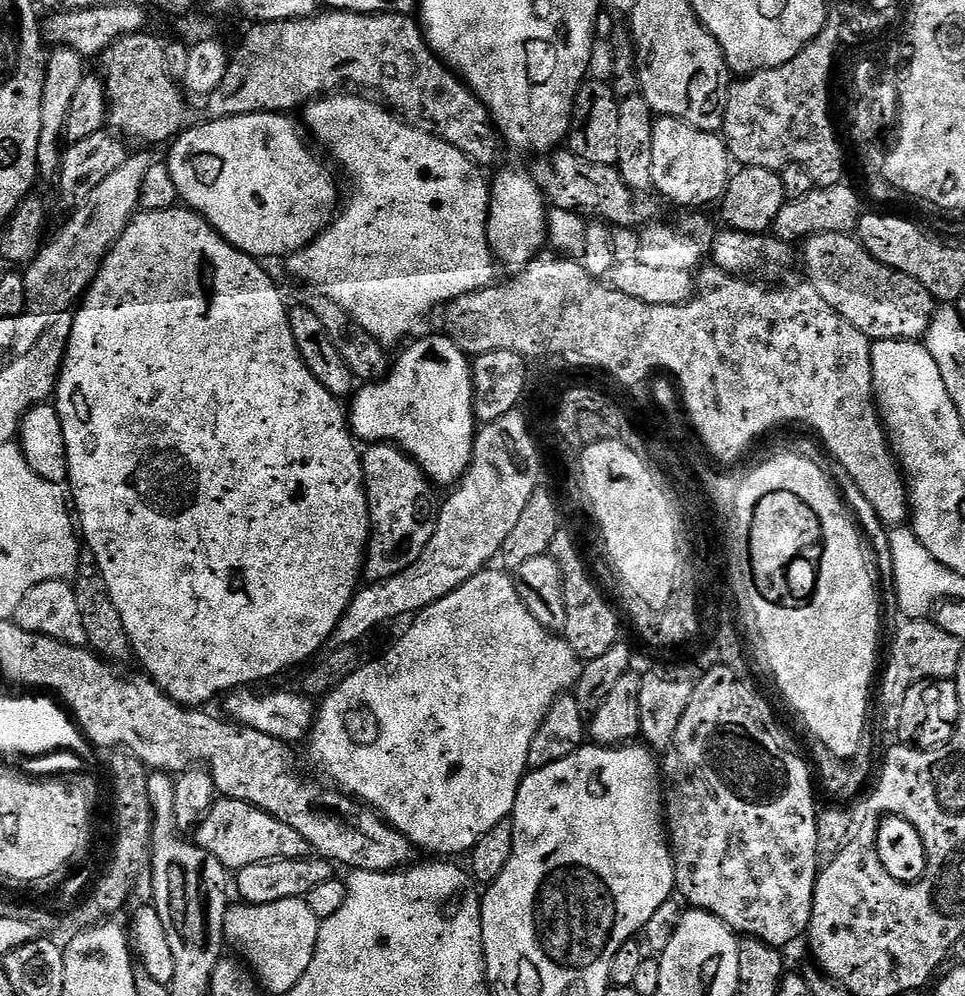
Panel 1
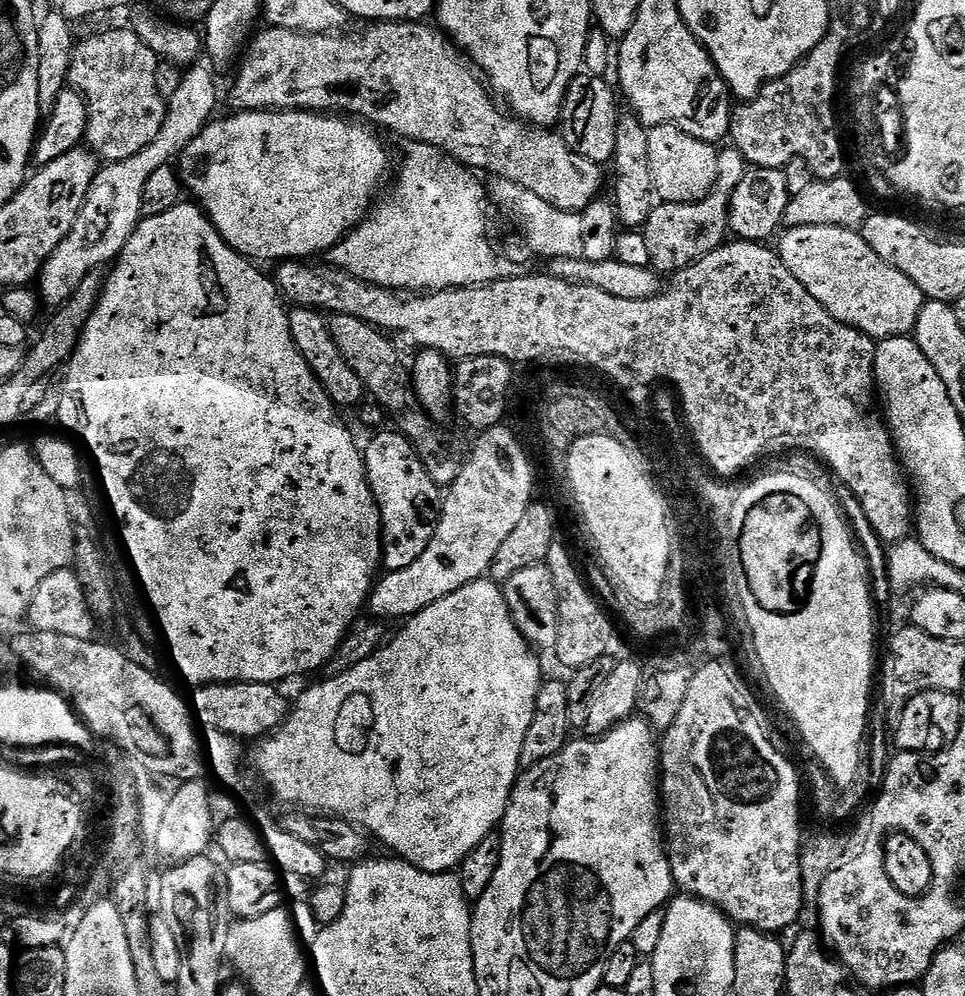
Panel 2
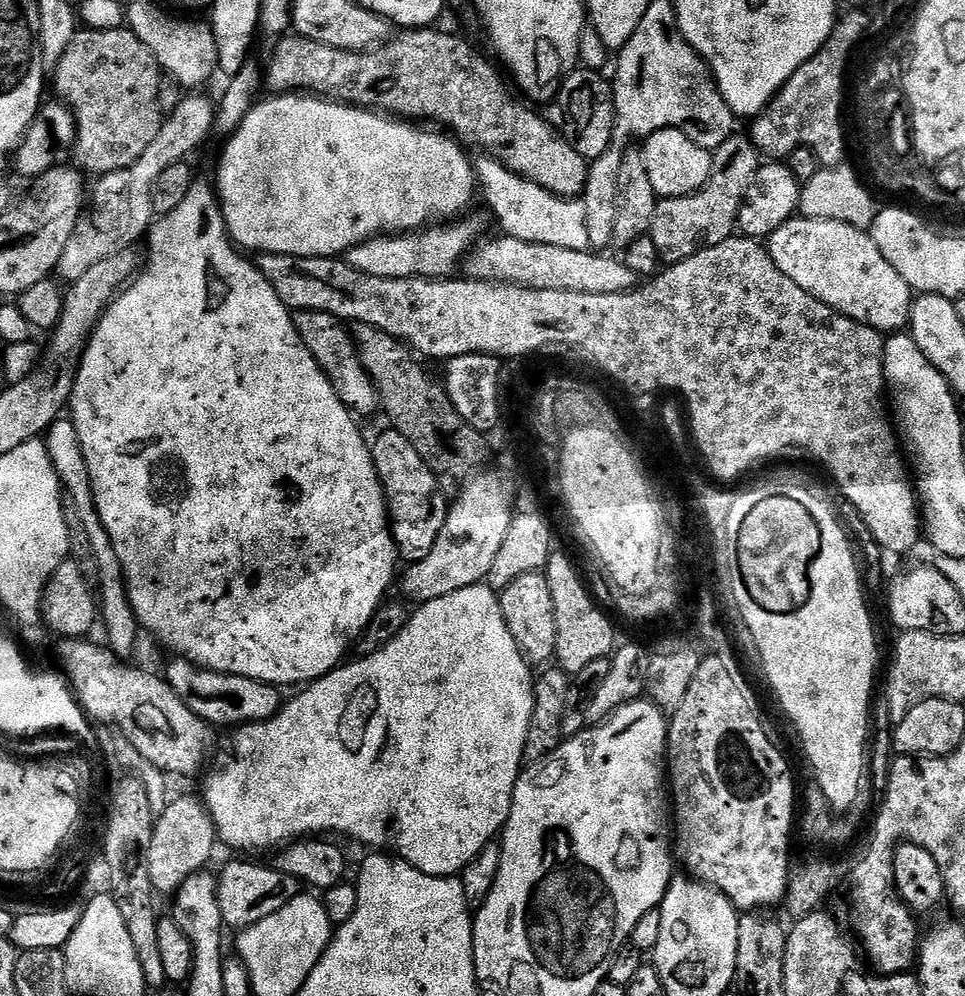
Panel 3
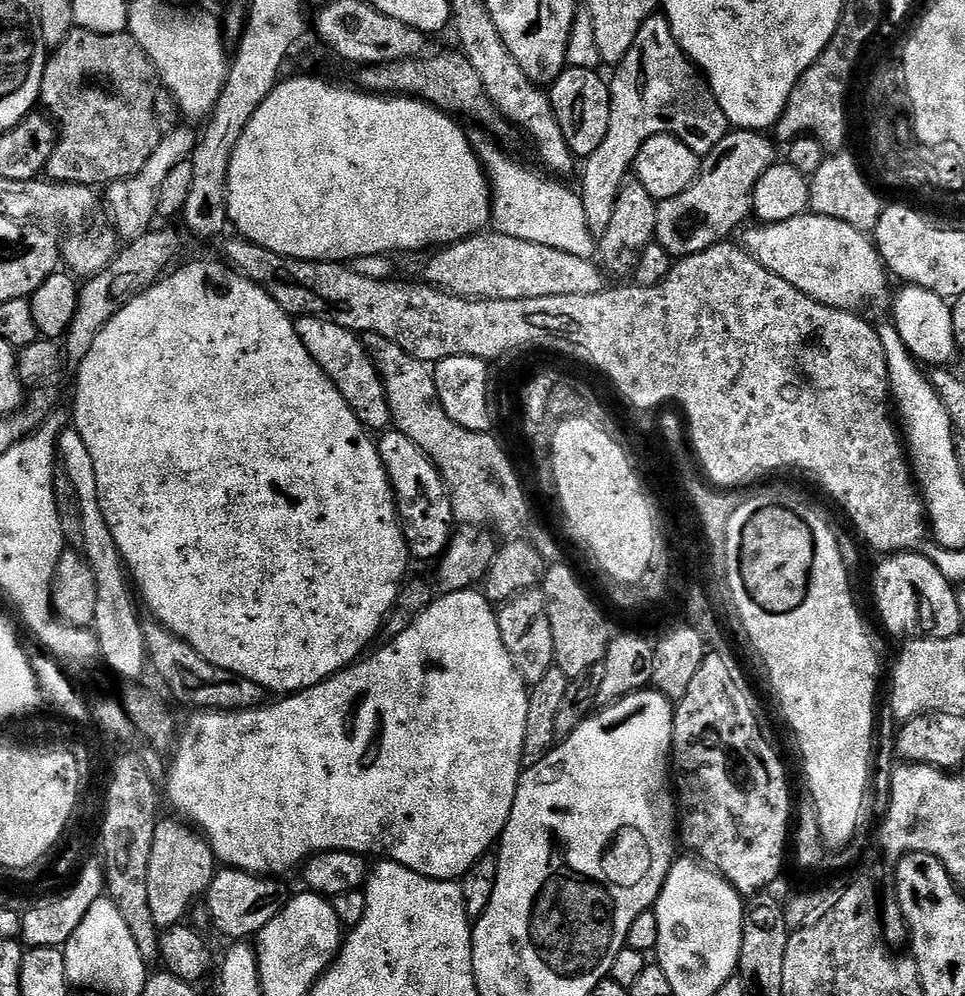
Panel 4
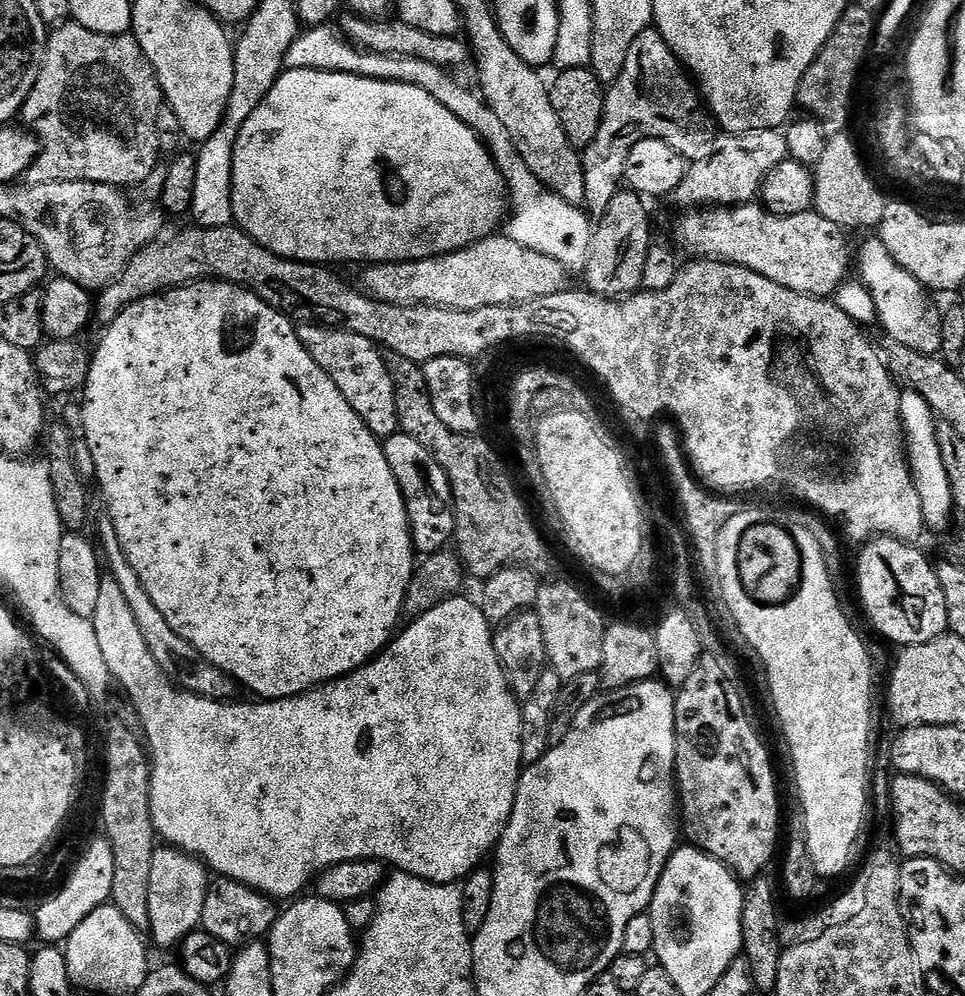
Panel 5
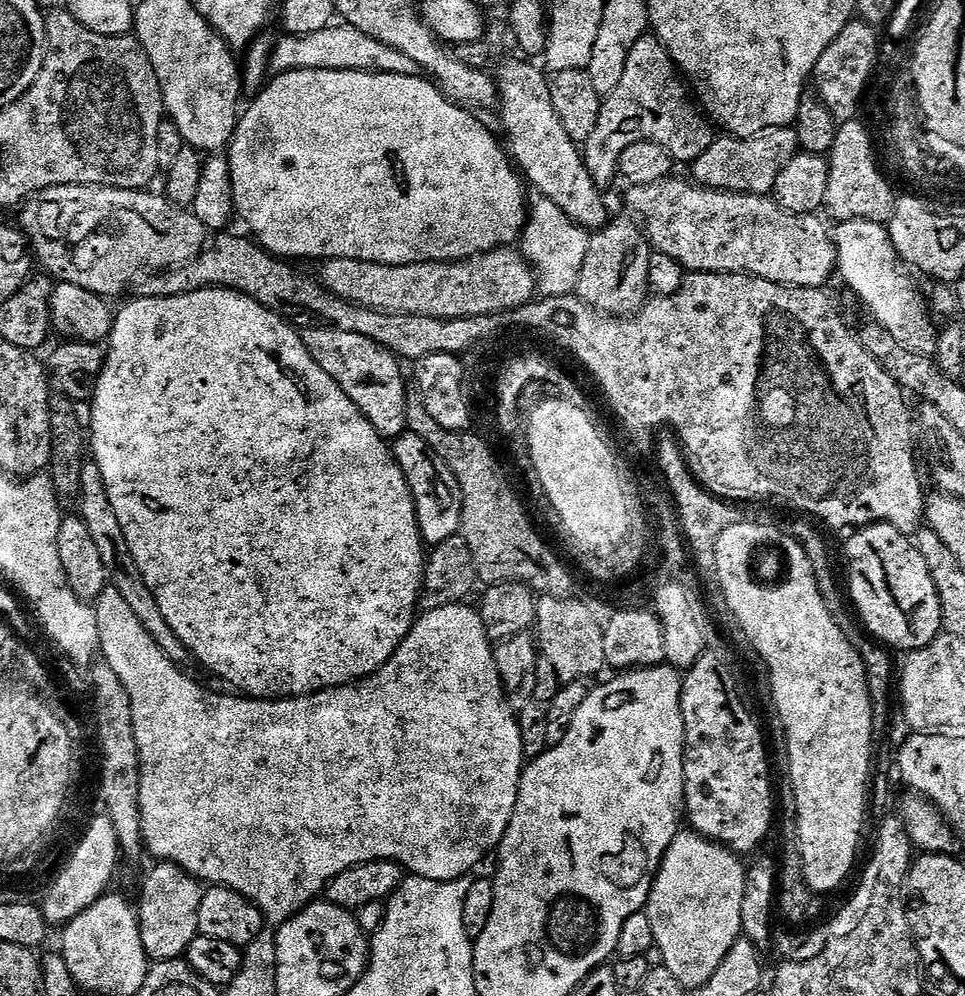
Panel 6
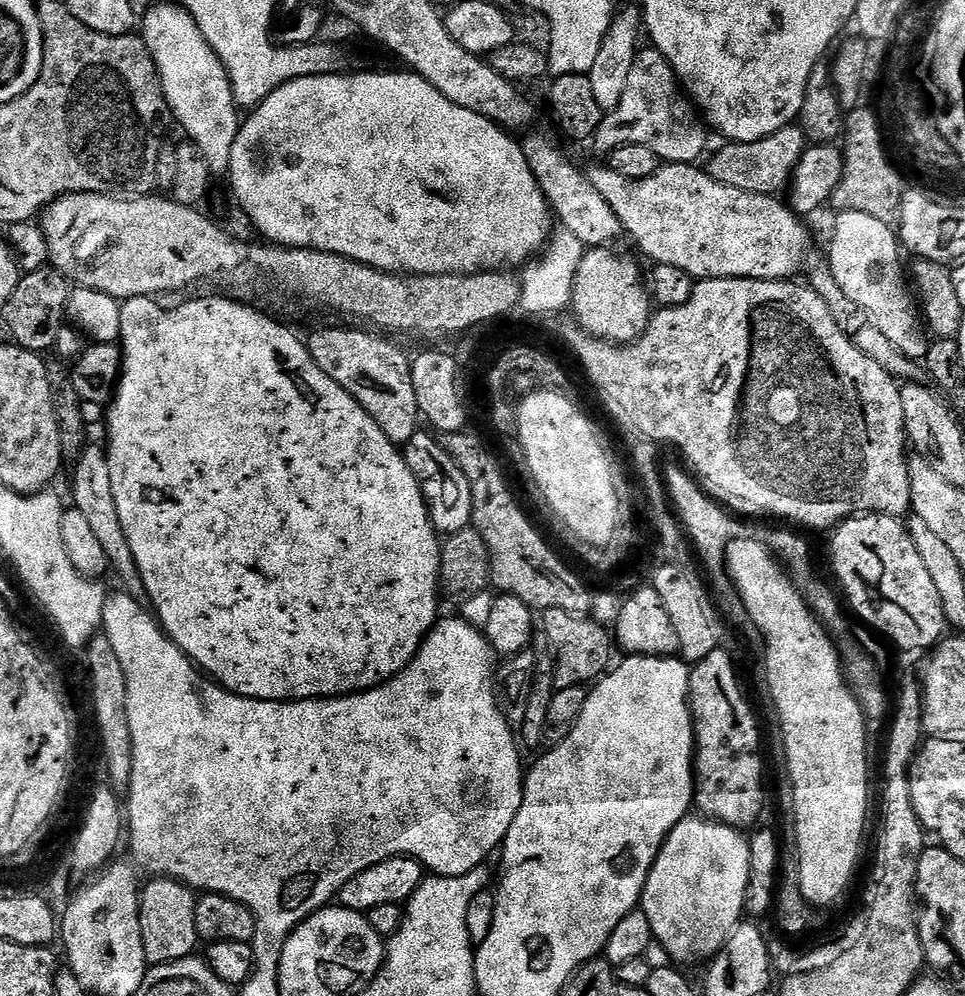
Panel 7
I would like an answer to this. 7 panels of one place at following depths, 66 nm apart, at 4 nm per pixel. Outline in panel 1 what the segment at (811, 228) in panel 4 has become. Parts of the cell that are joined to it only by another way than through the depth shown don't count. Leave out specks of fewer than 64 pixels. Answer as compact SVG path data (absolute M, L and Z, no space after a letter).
M847 232L812 236L803 241L802 248L804 248L804 268L808 271L807 283L812 284L814 290L818 290L818 294L822 294L826 306L842 314L842 318L846 318L850 326L862 330L862 334L866 334L869 340L873 342L878 340L919 341L927 337L934 311L934 301L926 290L926 286L922 286L922 282L914 282L914 278L878 262L861 246L855 235Z

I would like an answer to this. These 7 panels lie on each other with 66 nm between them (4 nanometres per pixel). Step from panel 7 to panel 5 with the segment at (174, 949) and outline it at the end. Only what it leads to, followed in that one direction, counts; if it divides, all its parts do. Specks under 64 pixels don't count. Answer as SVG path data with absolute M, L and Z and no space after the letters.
M171 846L157 847L154 862L150 866L150 926L148 932L160 948L175 949L186 934L201 927L202 906L206 906L206 894L210 872L196 857Z

